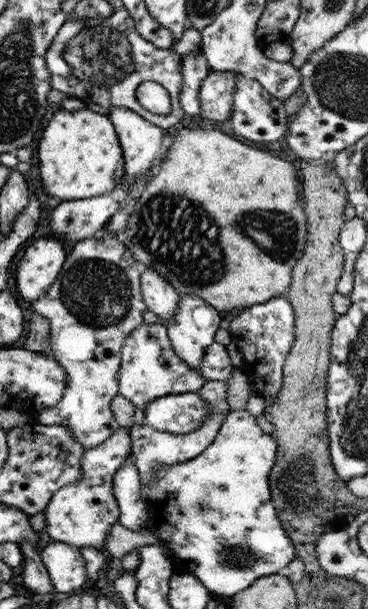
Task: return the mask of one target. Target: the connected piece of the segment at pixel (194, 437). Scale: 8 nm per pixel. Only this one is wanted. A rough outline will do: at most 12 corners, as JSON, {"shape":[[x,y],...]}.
{"shape":[[207,380],[198,394],[210,412],[192,432],[131,427],[141,489],[159,464],[193,459],[213,443],[231,411],[227,383]]}

